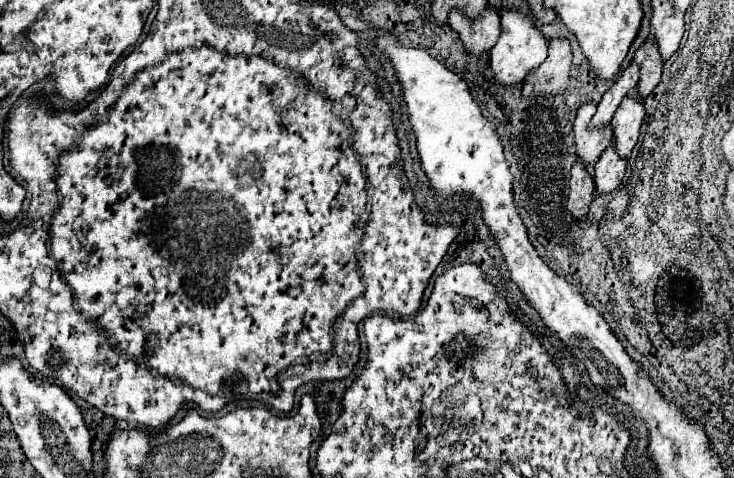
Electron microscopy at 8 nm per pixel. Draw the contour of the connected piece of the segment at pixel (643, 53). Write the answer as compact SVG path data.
M647 38L639 50L635 52L635 60L637 64L641 66L641 78L639 78L639 84L637 84L637 92L641 98L647 98L655 86L659 84L661 80L661 70L663 70L663 58L659 54L659 48L657 48L657 42L653 38Z

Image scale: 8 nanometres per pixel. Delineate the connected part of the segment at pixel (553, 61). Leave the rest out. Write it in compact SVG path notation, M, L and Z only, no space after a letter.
M551 38L547 60L527 76L525 94L541 92L563 92L569 84L571 66L571 42L569 38Z

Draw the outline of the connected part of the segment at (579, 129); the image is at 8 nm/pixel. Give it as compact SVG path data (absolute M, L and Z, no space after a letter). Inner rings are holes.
M589 102L583 104L577 110L577 118L575 118L575 144L577 144L577 156L587 164L593 166L597 162L597 158L601 156L601 152L611 144L613 140L613 126L601 126L601 128L591 128L589 122L593 118L597 110L597 104Z

